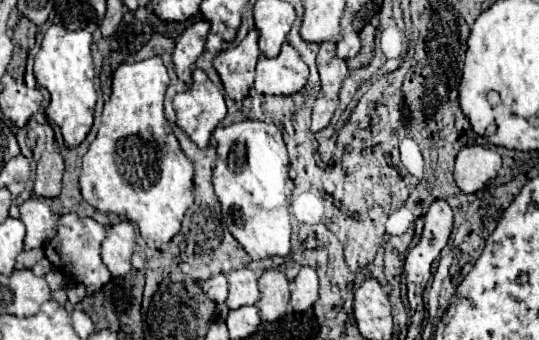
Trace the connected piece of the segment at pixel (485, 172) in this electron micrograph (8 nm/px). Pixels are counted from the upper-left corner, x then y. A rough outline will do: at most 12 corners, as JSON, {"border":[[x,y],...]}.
{"border":[[464,146],[454,180],[478,192],[496,178],[502,158],[494,148]]}

